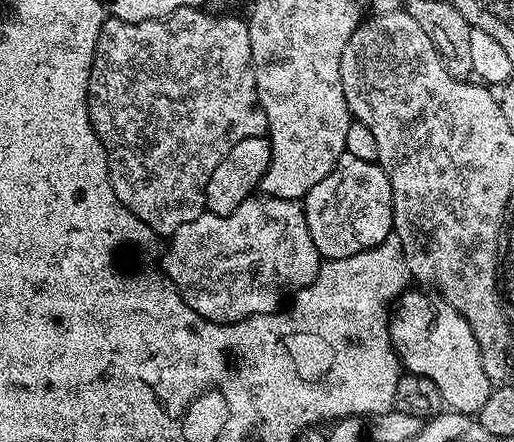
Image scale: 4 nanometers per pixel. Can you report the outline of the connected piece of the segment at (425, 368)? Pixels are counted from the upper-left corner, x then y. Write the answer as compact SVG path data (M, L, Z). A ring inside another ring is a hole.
M411 289L399 296L391 313L391 343L399 355L400 364L410 374L429 377L437 389L441 389L444 404L460 415L474 416L485 405L493 384L485 377L485 369L481 369L481 353L477 345L477 337L473 337L473 329L449 301L445 301L434 293L423 289Z

